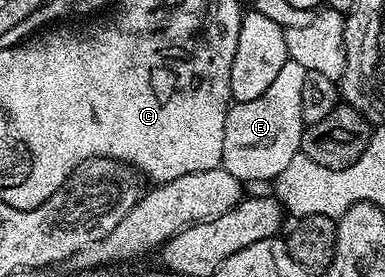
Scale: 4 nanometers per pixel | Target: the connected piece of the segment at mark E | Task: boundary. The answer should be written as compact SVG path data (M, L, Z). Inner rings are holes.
M288 59L274 82L258 98L229 107L222 138L221 168L241 182L272 182L286 170L290 158L301 155L300 139L306 127L302 118L302 86L307 73L298 62Z

